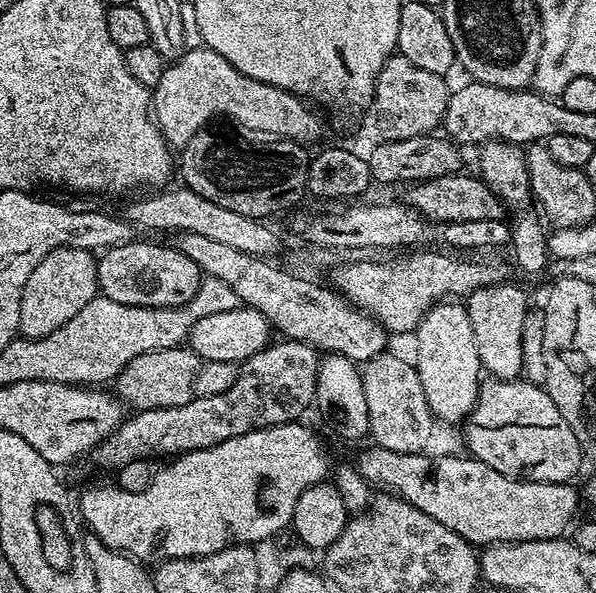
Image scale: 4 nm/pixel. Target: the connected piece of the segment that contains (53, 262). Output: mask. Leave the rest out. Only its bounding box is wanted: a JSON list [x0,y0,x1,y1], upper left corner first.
[19,248,98,340]

